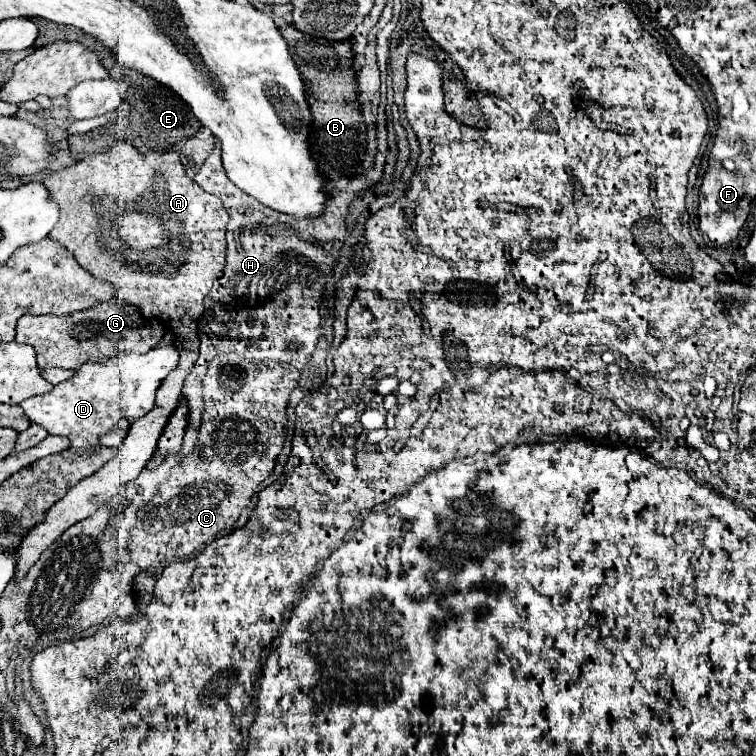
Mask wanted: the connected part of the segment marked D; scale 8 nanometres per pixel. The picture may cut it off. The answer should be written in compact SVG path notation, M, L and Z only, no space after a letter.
M174 343L142 355L122 353L96 363L88 361L76 369L74 377L54 385L48 395L24 399L20 407L32 423L42 425L50 435L68 437L72 451L94 453L100 447L100 435L116 429L120 419L140 419L154 407L156 389L176 365L178 349Z

